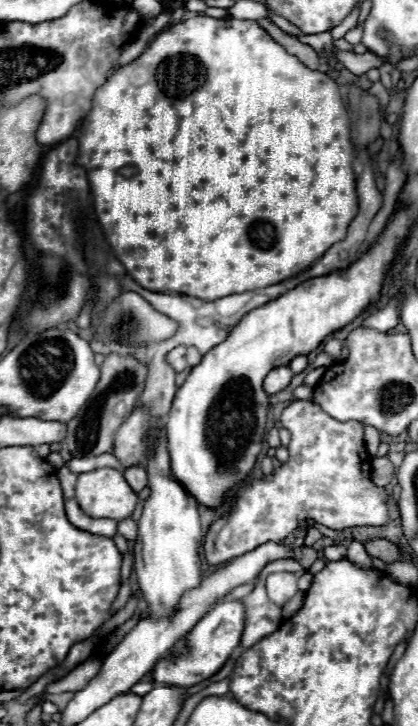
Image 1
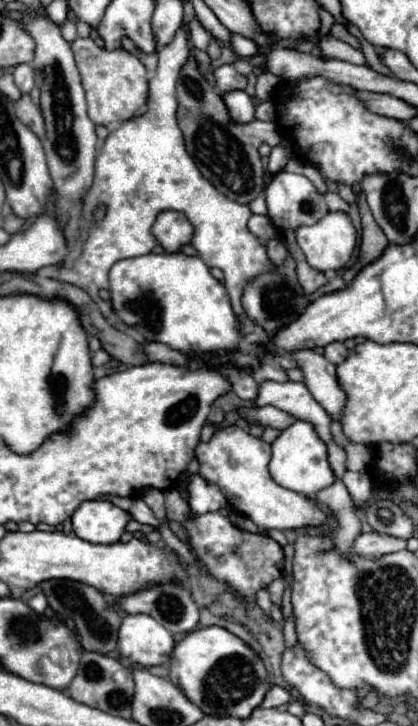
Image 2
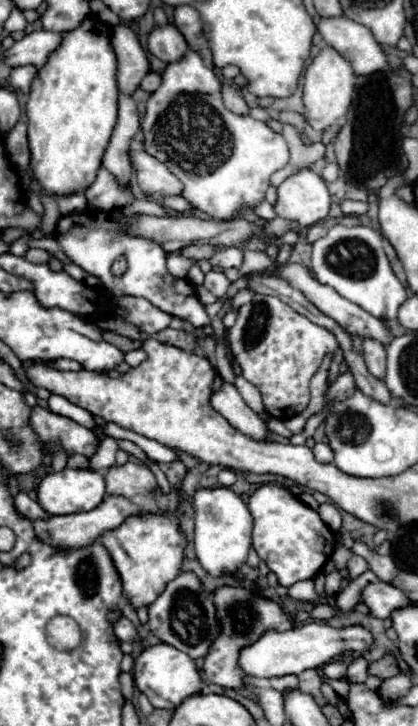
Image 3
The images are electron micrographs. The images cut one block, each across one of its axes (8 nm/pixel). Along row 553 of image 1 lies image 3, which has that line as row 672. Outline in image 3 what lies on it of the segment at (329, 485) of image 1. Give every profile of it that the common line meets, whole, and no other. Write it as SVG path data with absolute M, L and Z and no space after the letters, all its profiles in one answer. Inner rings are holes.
M220 586L212 592L212 602L216 606L216 618L220 624L220 634L212 640L210 650L204 658L204 672L206 680L212 684L218 684L222 688L242 688L248 682L248 674L240 668L238 658L240 652L248 646L252 646L258 638L262 638L266 632L288 632L294 628L292 620L284 614L284 610L272 602L270 598L264 598L262 594L242 588L242 586Z

